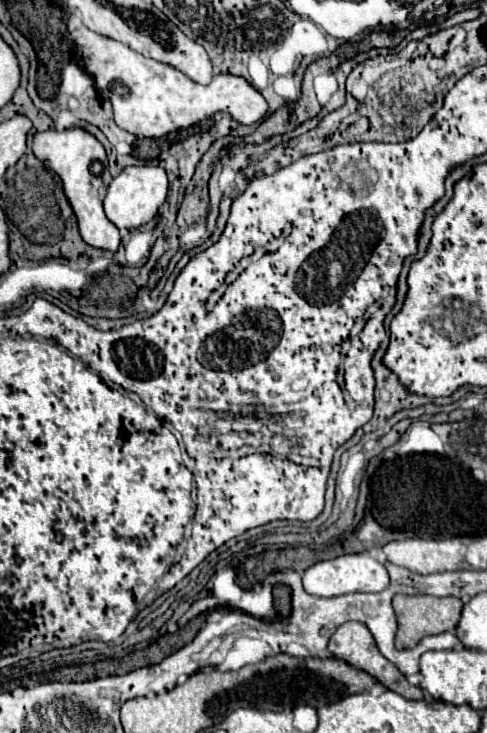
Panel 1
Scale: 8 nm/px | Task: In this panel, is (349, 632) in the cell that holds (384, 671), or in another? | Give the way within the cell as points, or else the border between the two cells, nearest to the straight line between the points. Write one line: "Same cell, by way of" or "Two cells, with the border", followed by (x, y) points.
Same cell, by way of (364, 655), (349, 647)

